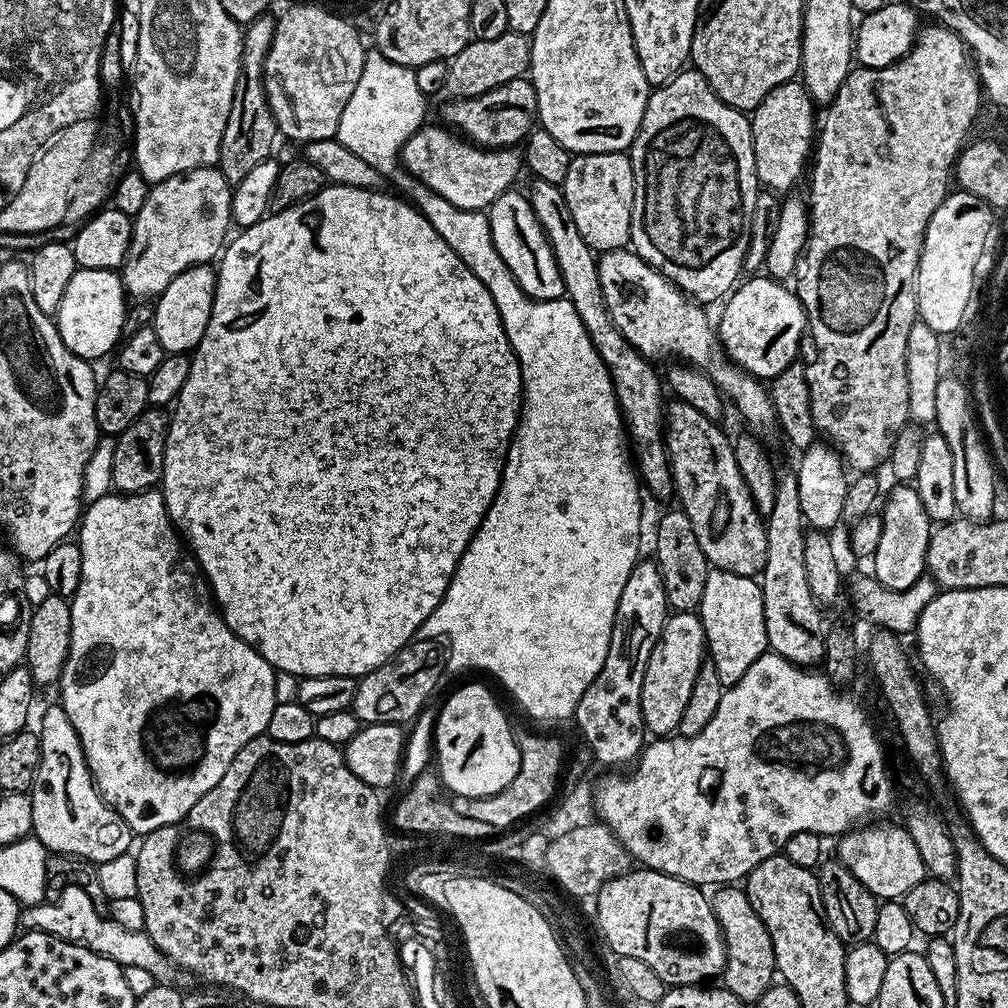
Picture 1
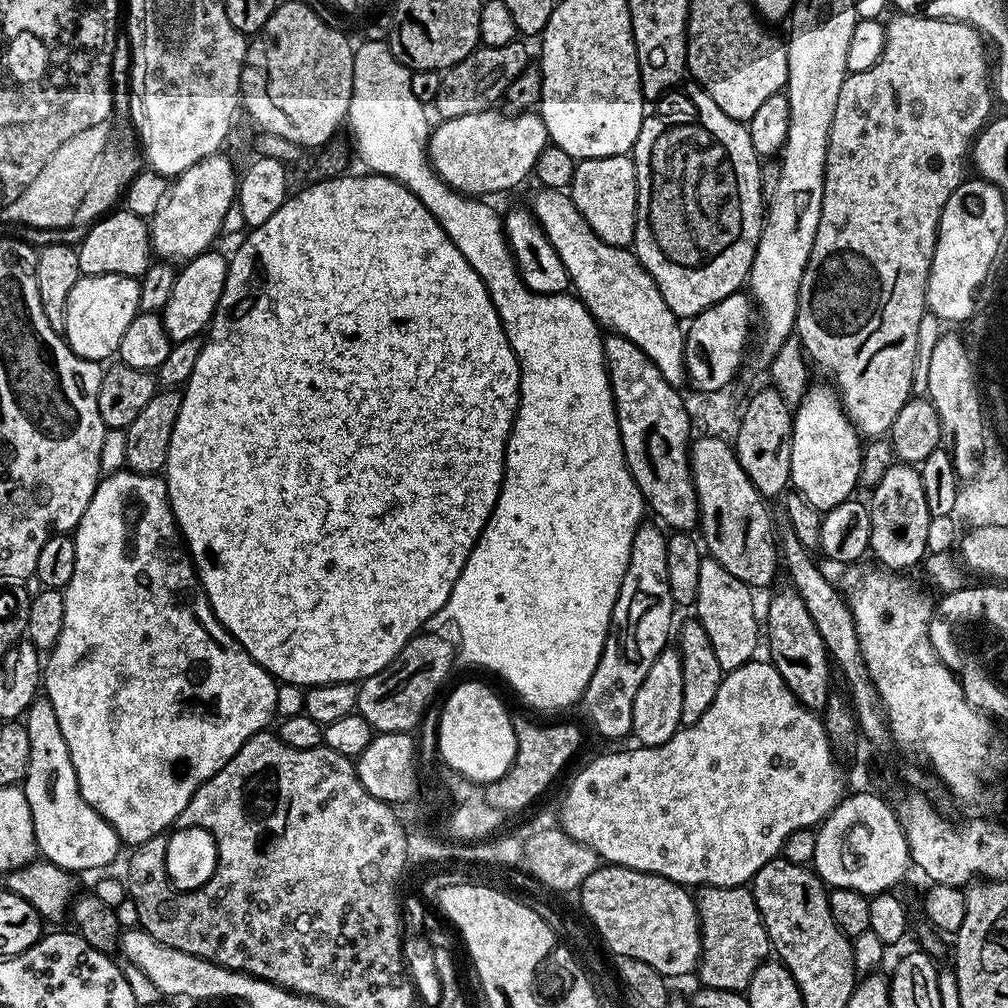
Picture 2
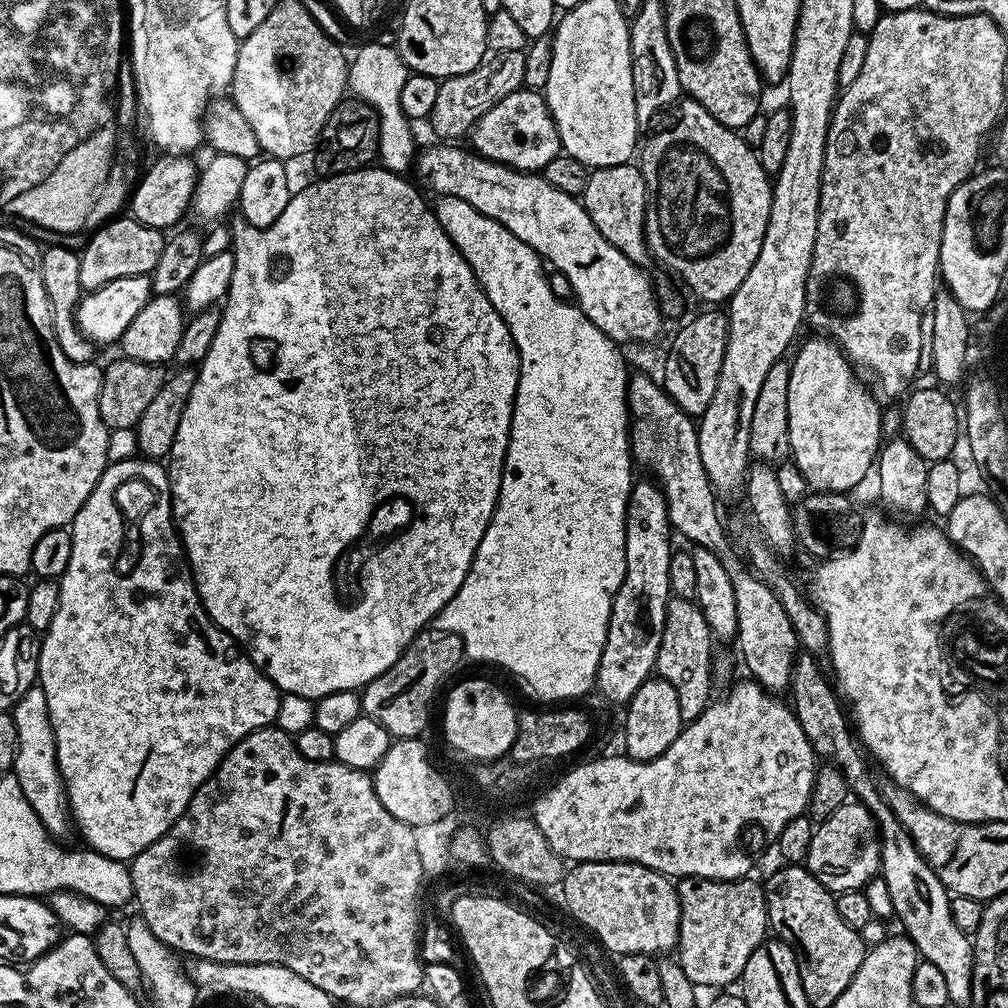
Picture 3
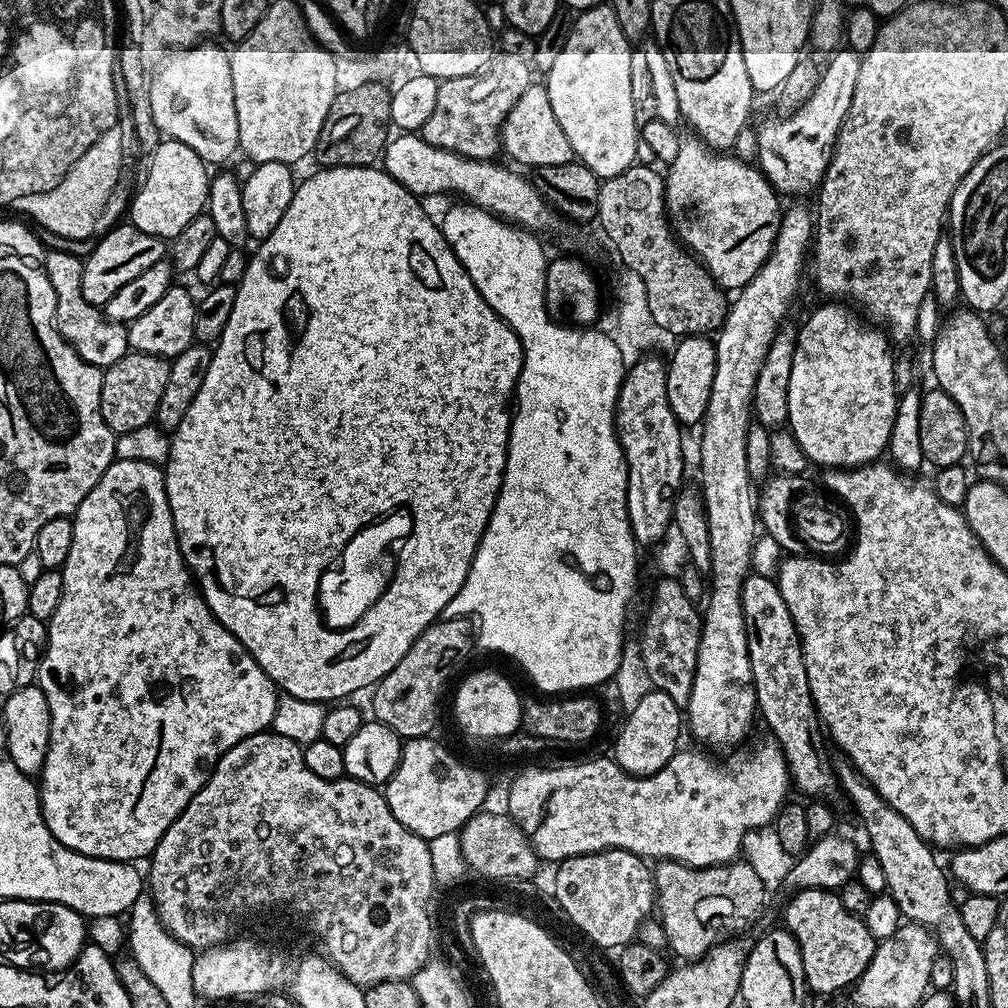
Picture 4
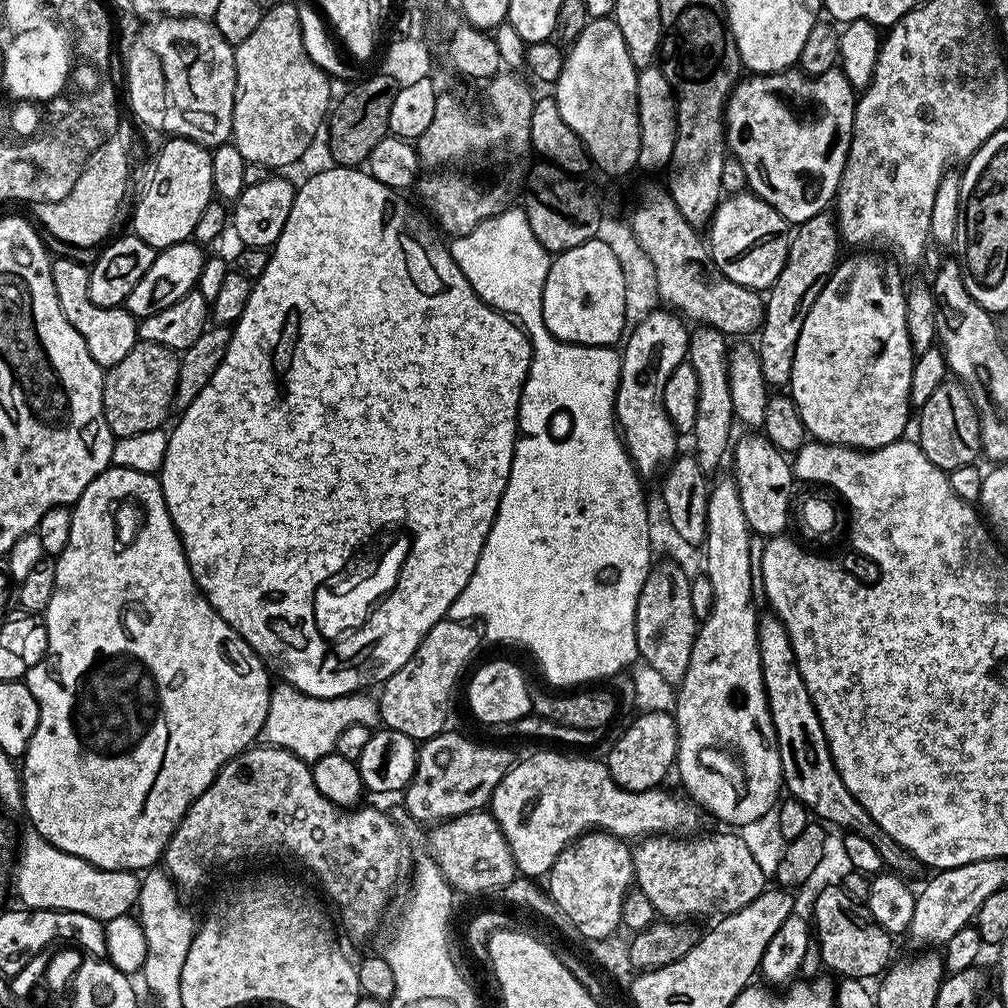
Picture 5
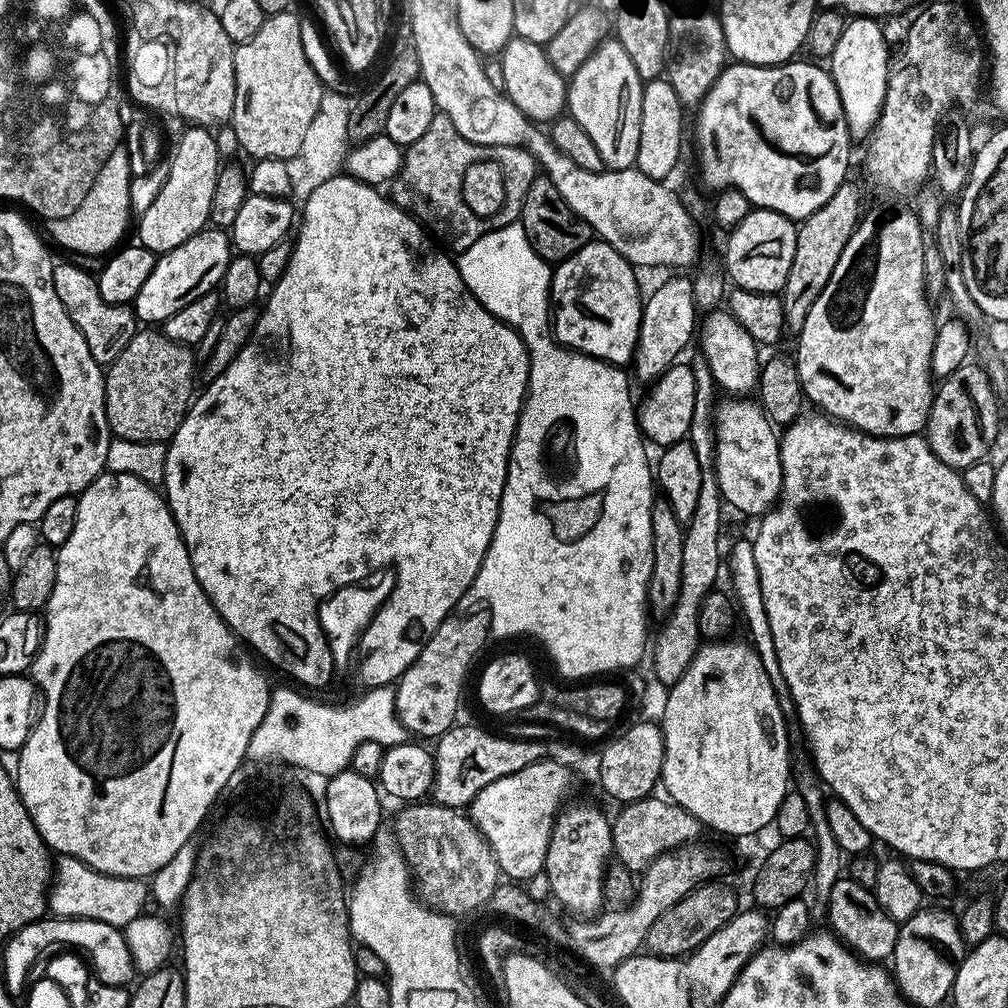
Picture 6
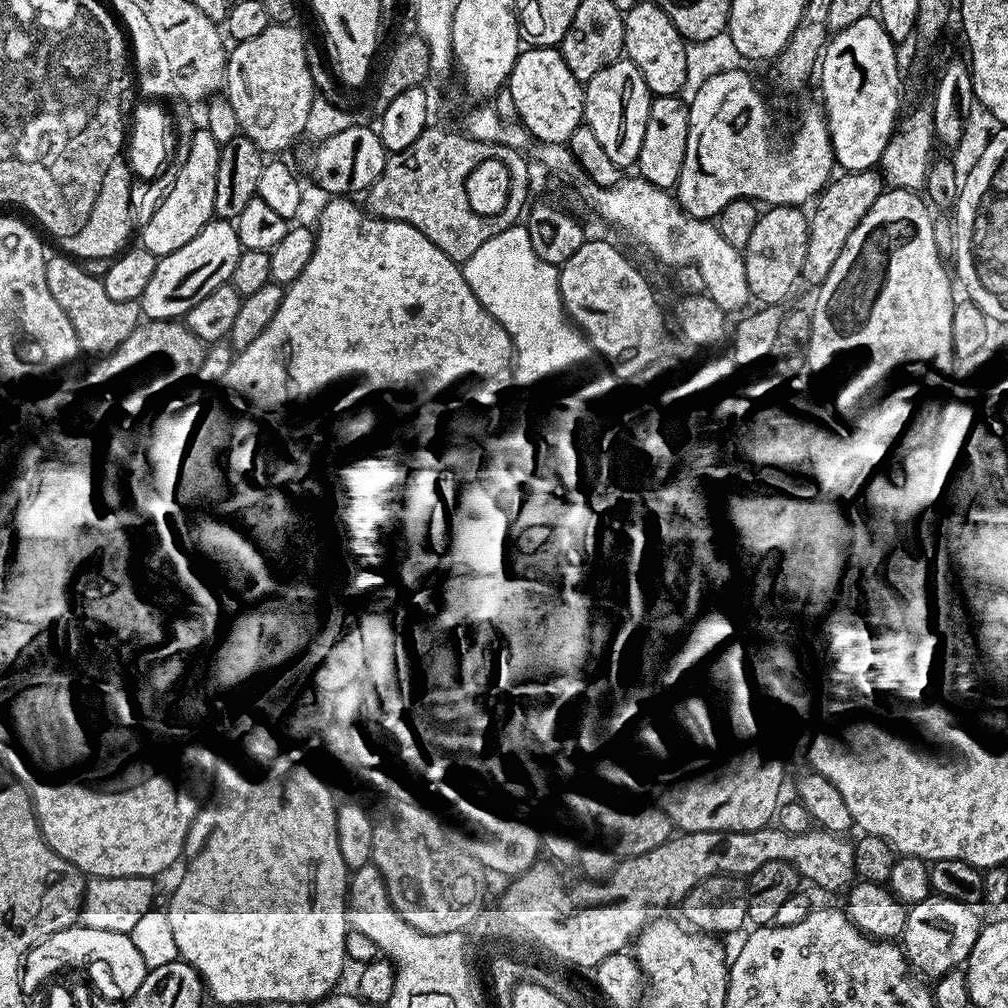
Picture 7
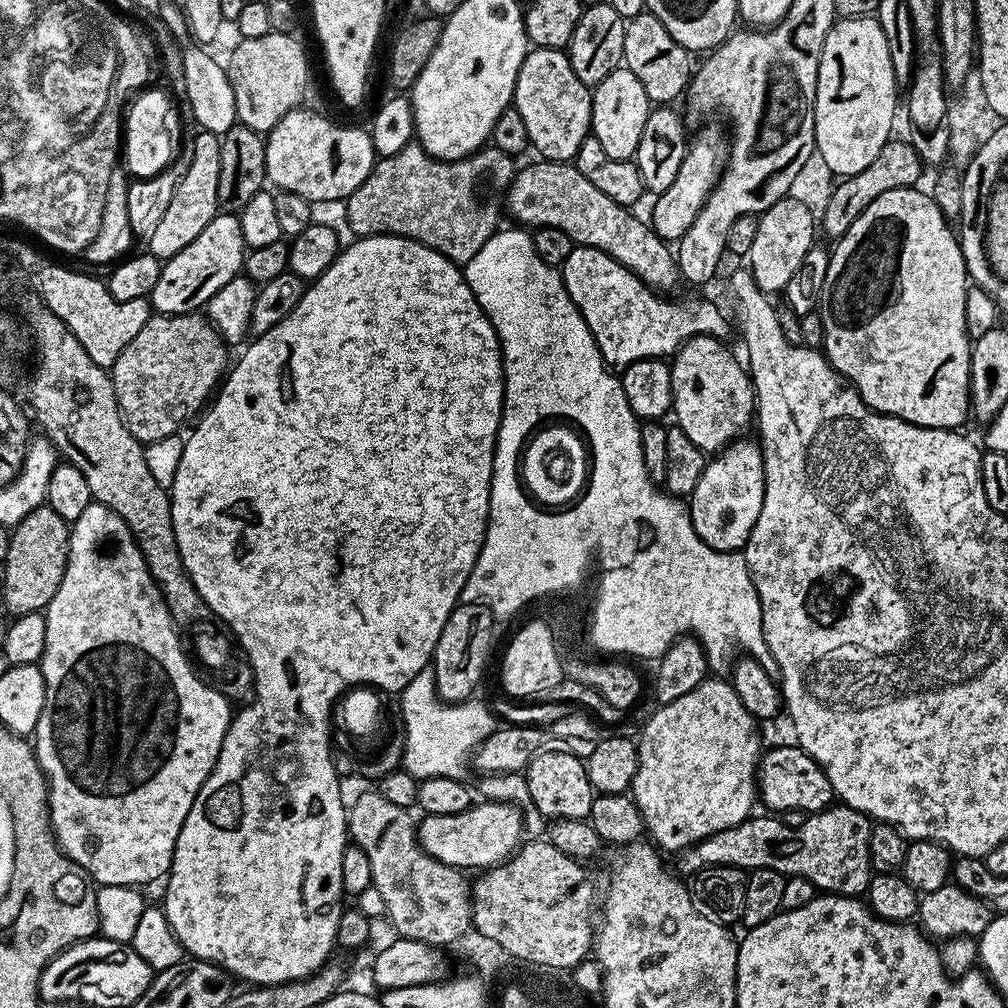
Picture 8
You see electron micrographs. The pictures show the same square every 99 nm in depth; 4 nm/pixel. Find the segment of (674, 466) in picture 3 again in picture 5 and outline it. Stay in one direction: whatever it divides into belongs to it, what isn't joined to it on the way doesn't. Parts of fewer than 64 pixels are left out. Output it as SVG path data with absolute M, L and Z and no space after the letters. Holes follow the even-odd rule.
M774 614L767 615L761 615L757 621L759 660L763 668L763 686L767 694L771 722L775 728L776 744L782 762L783 785L787 793L805 805L819 821L830 826L834 824L843 831L860 833L873 843L889 871L909 882L916 881L924 871L924 865L870 818L865 807L850 794L850 790L842 782L829 752L828 740L822 730L816 707L813 706L809 691L802 681L785 626Z

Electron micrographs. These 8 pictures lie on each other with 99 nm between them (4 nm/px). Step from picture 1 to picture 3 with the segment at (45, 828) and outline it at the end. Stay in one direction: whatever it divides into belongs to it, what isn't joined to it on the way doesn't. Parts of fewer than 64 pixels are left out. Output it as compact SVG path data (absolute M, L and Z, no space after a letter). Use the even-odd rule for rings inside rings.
M34 686L22 694L20 701L10 711L18 730L12 772L18 778L18 786L22 786L22 794L26 794L26 802L34 806L34 814L38 814L42 826L46 826L53 837L60 838L70 828L70 813L68 798L64 795L64 780L60 777L54 726L50 722L50 710L46 706L46 694L39 686Z

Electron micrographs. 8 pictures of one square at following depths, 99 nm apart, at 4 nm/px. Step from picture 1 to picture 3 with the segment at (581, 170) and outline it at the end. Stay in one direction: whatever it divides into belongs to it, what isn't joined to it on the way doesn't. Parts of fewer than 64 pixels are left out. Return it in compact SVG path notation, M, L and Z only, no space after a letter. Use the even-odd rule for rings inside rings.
M635 163L591 169L582 184L582 203L594 226L598 226L600 233L614 247L622 250L626 258L641 266L649 263L650 253L644 239L644 211L648 209L648 186Z

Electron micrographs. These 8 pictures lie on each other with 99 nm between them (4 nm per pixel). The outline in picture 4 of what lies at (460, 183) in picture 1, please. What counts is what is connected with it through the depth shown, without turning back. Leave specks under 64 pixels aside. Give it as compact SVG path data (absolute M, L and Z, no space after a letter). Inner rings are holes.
M533 82L526 94L522 94L522 98L514 104L514 110L510 110L504 127L500 129L500 143L505 157L508 155L520 164L529 164L529 169L532 170L562 166L573 163L574 160L570 138L566 138L566 133L550 107L547 87L540 82Z

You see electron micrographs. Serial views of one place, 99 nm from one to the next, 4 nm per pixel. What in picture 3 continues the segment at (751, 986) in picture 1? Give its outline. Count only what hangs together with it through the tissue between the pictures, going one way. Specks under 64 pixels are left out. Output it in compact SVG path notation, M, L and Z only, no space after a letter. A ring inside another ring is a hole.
M686 876L676 884L676 893L680 899L678 959L686 977L700 990L724 990L735 985L746 970L746 962L750 962L750 954L758 950L758 946L764 943L770 932L763 887L759 883L755 884L752 878L703 880L697 876Z

